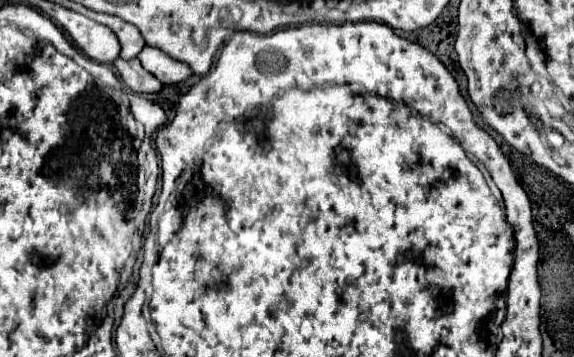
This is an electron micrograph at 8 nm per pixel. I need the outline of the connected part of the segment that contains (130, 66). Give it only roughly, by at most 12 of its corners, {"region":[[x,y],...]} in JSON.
{"region":[[117,58],[113,66],[137,94],[159,92],[163,84],[137,58]]}

